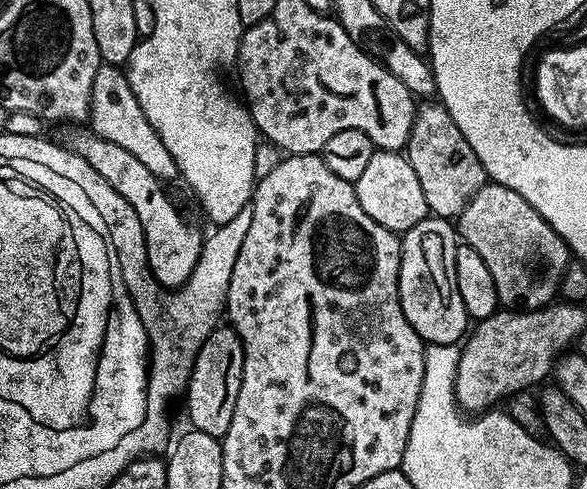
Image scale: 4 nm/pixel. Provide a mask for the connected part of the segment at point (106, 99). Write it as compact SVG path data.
M103 65L99 67L92 81L90 94L89 122L94 134L112 145L120 145L124 153L132 153L148 173L152 173L159 181L178 179L180 172L174 155L168 153L168 145L162 143L158 130L148 121L144 109L140 109L140 101L136 101L136 93L130 84L129 74L121 66Z

